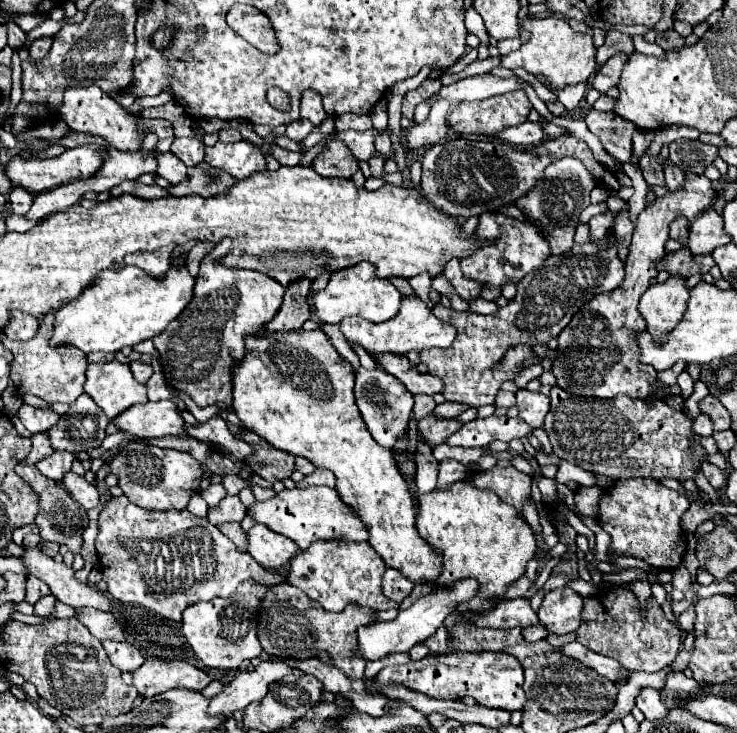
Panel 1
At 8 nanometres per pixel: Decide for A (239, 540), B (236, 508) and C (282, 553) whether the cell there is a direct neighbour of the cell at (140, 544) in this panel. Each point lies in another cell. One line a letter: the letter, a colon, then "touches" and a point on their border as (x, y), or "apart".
A: touches (230, 540)
B: touches (210, 521)
C: touches (259, 563)

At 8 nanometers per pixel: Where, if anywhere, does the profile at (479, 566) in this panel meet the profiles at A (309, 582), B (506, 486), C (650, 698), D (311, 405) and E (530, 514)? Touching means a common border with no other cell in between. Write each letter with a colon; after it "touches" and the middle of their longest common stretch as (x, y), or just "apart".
A: apart
B: touches (495, 494)
C: apart
D: touches (432, 547)
E: touches (528, 523)

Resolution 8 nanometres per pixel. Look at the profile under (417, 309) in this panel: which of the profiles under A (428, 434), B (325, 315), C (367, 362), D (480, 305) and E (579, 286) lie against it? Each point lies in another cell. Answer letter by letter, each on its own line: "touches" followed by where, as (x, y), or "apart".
A: apart
B: touches (371, 320)
C: touches (360, 345)
D: apart
E: touches (449, 324)

